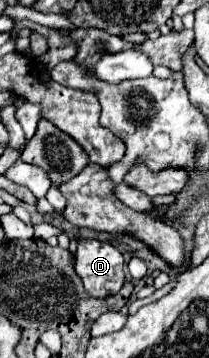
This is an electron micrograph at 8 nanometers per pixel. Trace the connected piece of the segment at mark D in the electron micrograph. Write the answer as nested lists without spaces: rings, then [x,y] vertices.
[[[79,238],[75,254],[75,272],[93,298],[117,294],[125,282],[123,254],[109,242],[97,238]]]

